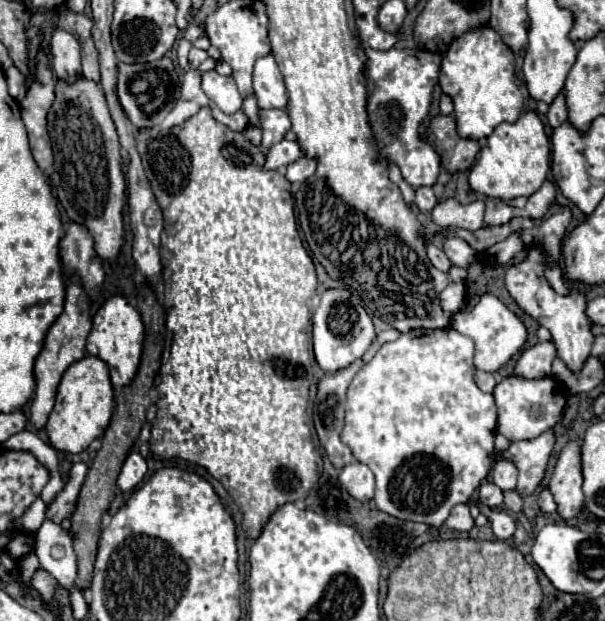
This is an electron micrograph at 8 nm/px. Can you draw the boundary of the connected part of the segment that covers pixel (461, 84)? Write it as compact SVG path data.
M476 26L454 38L442 60L440 88L454 102L454 116L462 138L488 138L498 124L516 122L524 110L522 94L514 84L514 52L492 26Z

